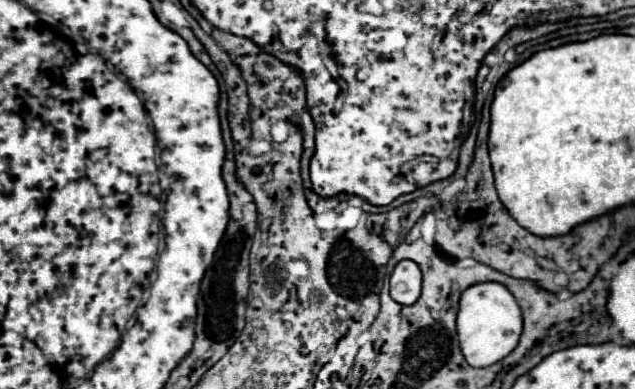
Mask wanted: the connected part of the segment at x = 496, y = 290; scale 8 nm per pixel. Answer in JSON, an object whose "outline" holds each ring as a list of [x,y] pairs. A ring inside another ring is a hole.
{"outline":[[[495,281],[475,283],[461,293],[457,313],[457,337],[461,343],[461,351],[471,367],[489,367],[507,357],[517,347],[521,329],[521,309],[505,285]]]}

